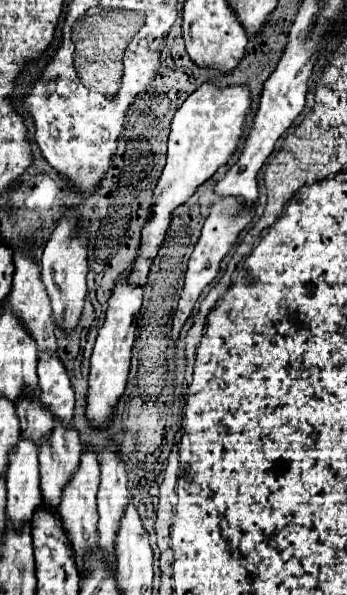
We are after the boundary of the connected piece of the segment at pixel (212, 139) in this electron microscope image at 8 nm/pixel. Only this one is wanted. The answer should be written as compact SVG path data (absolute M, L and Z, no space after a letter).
M206 81L192 95L188 95L188 99L176 111L172 119L172 131L168 137L166 167L154 191L152 215L142 229L142 249L132 267L134 285L146 285L150 259L156 257L156 251L164 241L172 211L178 205L186 203L188 197L196 191L196 187L202 185L206 179L210 179L236 153L238 143L244 133L246 115L250 111L250 105L252 105L250 89L246 89L246 85L218 87L216 83Z

